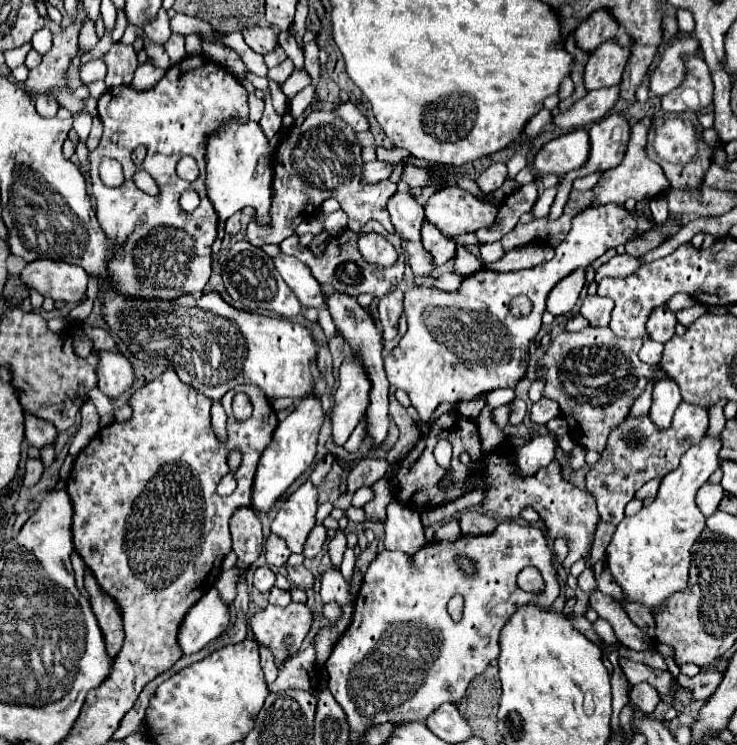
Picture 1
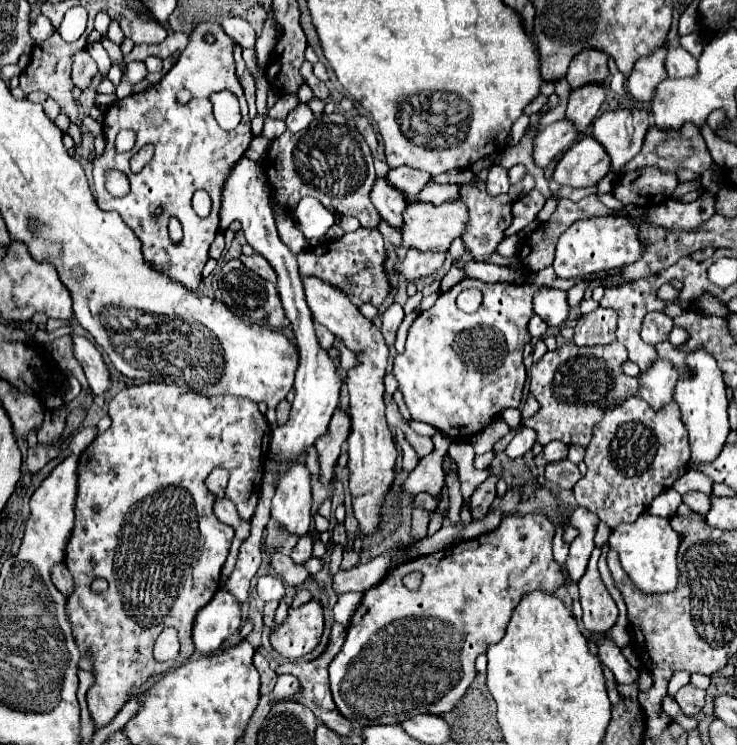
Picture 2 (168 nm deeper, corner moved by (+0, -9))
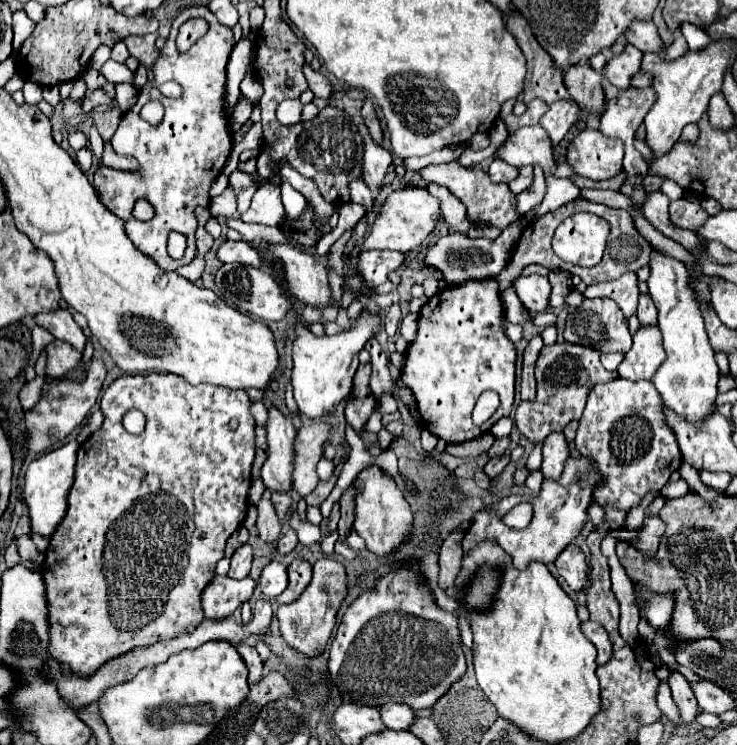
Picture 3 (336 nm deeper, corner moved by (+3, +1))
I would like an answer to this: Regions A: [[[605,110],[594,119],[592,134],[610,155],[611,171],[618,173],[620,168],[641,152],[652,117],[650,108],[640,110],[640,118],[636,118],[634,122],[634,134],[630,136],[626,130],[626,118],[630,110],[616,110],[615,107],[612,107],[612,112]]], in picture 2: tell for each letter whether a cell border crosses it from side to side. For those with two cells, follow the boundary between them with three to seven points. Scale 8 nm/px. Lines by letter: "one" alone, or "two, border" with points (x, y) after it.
A: one

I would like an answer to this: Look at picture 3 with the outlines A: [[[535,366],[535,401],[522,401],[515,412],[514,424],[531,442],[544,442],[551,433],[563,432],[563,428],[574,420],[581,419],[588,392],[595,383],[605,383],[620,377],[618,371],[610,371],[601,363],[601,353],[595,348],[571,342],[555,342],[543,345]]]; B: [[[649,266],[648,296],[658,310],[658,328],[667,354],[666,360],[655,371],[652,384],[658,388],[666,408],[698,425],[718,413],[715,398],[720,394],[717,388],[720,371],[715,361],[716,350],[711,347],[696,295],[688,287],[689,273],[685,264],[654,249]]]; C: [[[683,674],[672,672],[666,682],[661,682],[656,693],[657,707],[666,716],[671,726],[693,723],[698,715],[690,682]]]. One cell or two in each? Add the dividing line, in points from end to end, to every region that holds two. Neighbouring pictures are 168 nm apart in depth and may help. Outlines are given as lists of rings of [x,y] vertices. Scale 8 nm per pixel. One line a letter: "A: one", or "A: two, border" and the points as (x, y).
A: one
B: one
C: two, border (668, 681), (671, 699), (678, 708), (679, 716), (684, 722)

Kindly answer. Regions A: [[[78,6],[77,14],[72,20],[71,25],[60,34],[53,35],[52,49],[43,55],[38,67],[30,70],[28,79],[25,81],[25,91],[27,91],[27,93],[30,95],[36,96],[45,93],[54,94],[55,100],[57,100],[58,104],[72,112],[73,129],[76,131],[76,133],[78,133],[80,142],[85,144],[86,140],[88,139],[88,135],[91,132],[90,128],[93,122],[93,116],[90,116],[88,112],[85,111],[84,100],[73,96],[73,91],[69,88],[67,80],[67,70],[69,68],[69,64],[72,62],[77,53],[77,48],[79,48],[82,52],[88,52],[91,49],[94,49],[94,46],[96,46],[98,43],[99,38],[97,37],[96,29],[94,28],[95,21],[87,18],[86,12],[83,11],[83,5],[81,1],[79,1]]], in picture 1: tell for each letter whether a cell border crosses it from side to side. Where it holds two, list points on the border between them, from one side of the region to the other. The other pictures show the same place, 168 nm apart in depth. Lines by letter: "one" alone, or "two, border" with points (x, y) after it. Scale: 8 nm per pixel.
A: two, border (87, 18), (81, 24), (78, 32), (76, 43), (78, 47)

